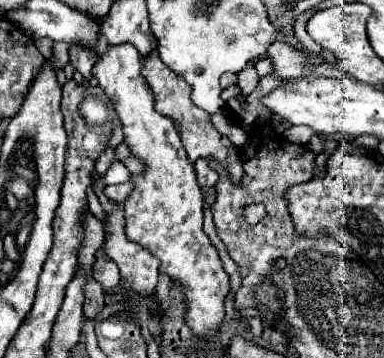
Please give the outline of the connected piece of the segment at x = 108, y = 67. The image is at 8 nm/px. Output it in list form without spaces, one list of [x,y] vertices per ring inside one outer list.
[[[132,45],[108,47],[94,65],[94,77],[110,99],[124,131],[124,143],[132,157],[144,163],[142,175],[130,175],[134,191],[124,203],[126,235],[150,251],[160,261],[160,273],[168,275],[184,289],[186,315],[184,321],[198,339],[212,341],[224,321],[224,301],[230,281],[222,269],[216,247],[202,231],[202,191],[196,183],[196,169],[190,163],[174,123],[154,111],[154,95],[142,77],[140,55]]]

